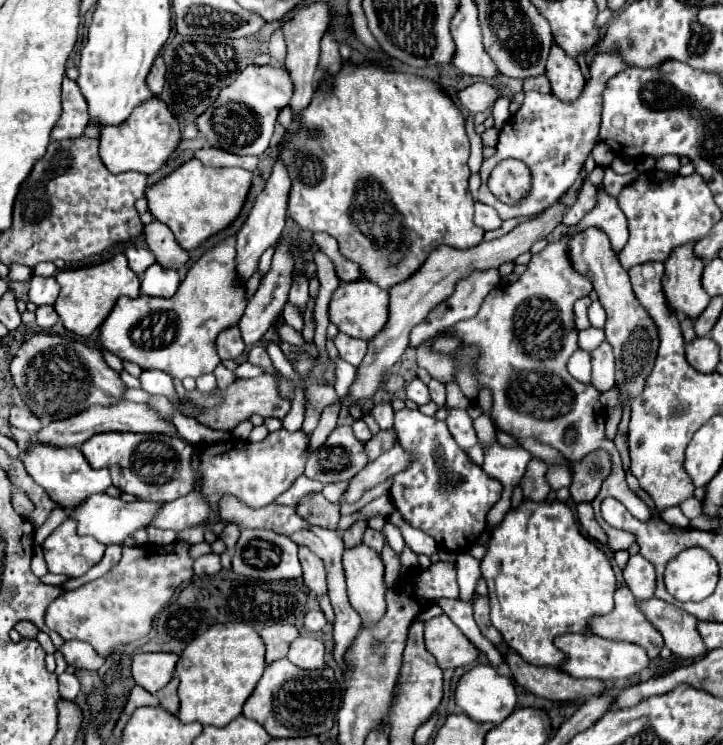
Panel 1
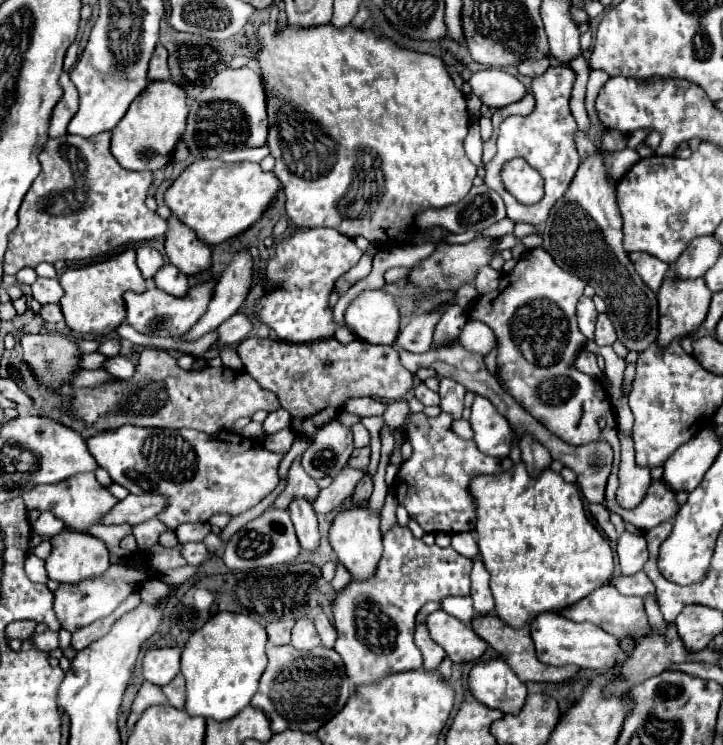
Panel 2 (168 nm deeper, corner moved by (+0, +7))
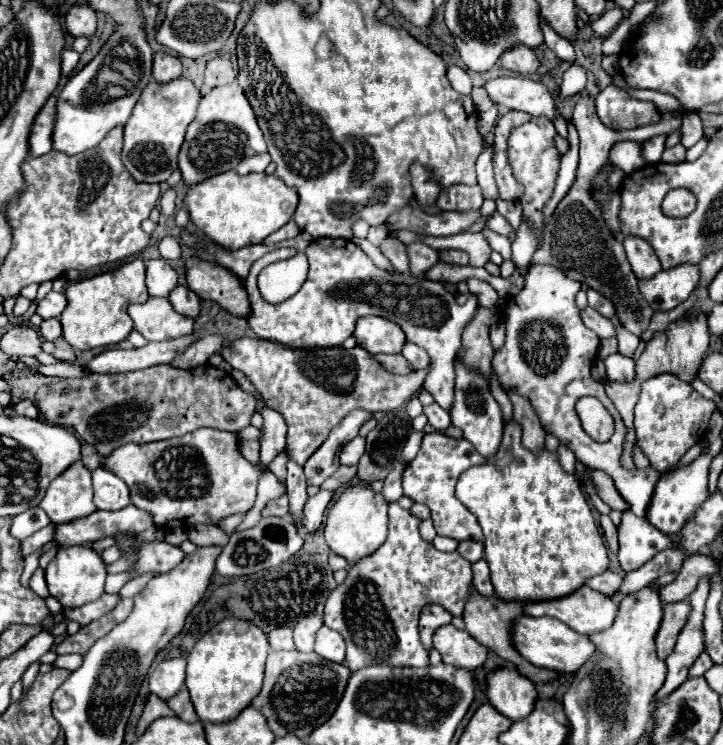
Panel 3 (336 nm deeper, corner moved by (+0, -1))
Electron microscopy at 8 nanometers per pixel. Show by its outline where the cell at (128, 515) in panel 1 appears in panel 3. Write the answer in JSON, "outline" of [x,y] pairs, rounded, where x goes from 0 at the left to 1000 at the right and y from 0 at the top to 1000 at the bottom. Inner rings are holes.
{"outline":[[[111,619],[94,627],[69,648],[66,662],[55,672],[55,683],[64,686],[72,702],[94,702],[133,686],[127,672],[127,640],[124,635],[113,638],[111,632],[119,632]]]}

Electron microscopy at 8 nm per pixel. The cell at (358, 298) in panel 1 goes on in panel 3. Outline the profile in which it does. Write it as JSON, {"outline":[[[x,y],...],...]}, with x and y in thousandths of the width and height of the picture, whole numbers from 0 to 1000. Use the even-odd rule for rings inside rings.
{"outline":[[[520,423],[498,426],[490,442],[490,452],[495,463],[503,466],[515,477],[553,474],[562,460],[562,450],[553,442],[553,436],[542,434],[539,428],[520,426]]]}

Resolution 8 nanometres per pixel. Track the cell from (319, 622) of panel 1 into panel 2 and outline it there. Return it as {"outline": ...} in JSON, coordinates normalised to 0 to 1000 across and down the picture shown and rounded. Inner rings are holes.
{"outline":[[[440,823],[437,831],[434,831],[434,836],[437,836],[437,847],[440,847],[440,852],[443,852],[445,866],[448,866],[448,868],[462,868],[467,850],[465,850],[462,839],[454,834],[454,828],[451,828],[448,823]]]}

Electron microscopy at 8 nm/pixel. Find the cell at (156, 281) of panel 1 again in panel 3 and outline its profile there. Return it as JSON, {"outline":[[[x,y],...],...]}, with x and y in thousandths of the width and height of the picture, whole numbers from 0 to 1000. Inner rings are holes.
{"outline":[[[243,383],[243,391],[238,391],[238,396],[232,396],[232,404],[252,423],[274,426],[274,420],[277,420],[277,399],[254,383]]]}

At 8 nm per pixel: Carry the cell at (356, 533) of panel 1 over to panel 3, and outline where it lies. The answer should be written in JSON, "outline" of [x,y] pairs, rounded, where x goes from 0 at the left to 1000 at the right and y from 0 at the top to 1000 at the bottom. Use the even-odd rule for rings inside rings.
{"outline":[[[559,546],[523,557],[523,570],[506,587],[506,608],[495,621],[495,640],[503,651],[531,646],[550,624],[570,565]]]}

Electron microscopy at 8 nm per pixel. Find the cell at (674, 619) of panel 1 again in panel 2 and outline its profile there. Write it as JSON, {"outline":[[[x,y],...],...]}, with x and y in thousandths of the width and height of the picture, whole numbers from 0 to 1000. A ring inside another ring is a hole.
{"outline":[[[882,766],[877,772],[855,772],[855,774],[844,774],[841,780],[844,785],[849,785],[860,799],[880,799],[880,801],[893,801],[896,796],[905,796],[907,791],[902,788],[902,780],[896,777],[896,772],[891,766]]]}

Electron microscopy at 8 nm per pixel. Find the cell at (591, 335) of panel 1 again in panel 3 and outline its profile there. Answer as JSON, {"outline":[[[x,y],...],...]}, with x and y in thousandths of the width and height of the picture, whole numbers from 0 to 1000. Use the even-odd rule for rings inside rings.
{"outline":[[[852,434],[852,452],[855,452],[855,474],[863,479],[877,479],[877,471],[885,463],[885,455],[874,447],[869,447],[863,439],[858,442],[858,436]]]}

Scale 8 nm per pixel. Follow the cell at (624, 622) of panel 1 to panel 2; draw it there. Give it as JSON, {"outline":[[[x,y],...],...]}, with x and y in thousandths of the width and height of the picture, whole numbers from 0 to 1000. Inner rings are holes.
{"outline":[[[844,783],[830,785],[813,801],[802,804],[797,812],[777,817],[775,826],[780,826],[783,831],[791,831],[797,836],[816,834],[816,836],[833,842],[838,850],[844,850],[849,855],[858,855],[858,852],[882,852],[882,855],[891,855],[896,850],[896,834],[893,834],[888,804],[885,801],[863,801]]]}

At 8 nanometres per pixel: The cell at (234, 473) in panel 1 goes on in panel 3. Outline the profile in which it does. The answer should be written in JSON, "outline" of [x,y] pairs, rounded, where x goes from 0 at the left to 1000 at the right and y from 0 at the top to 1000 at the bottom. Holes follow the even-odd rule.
{"outline":[[[271,576],[254,587],[199,597],[177,595],[155,605],[155,611],[144,613],[141,627],[166,640],[177,651],[183,678],[205,686],[213,694],[216,707],[221,710],[235,710],[238,705],[252,707],[271,707],[279,702],[302,705],[315,691],[346,686],[354,672],[357,646],[365,635],[365,624],[351,624],[335,613],[329,592],[321,581],[299,576]]]}

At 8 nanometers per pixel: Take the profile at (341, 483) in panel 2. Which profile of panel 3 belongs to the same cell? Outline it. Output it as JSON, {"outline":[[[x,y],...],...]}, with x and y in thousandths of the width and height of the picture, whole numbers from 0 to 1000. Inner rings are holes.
{"outline":[[[443,659],[440,664],[429,667],[420,678],[420,705],[423,705],[423,713],[437,713],[445,699],[448,699],[448,689],[451,689],[451,681],[459,670],[459,659]]]}

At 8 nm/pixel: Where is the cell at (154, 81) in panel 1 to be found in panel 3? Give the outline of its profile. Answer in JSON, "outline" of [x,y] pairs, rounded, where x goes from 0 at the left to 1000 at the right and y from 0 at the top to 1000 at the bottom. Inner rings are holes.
{"outline":[[[219,68],[213,71],[213,93],[210,93],[210,106],[219,111],[232,111],[241,109],[252,101],[252,85],[243,74]]]}

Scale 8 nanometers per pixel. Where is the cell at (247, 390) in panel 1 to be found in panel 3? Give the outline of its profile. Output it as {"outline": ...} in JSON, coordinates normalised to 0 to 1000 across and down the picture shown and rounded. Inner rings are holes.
{"outline":[[[216,490],[199,498],[183,498],[177,503],[124,503],[113,509],[80,509],[69,517],[58,517],[47,541],[66,568],[97,573],[111,589],[130,597],[136,611],[152,611],[158,603],[174,595],[207,595],[235,587],[252,587],[277,573],[293,573],[304,579],[329,581],[346,570],[346,560],[354,552],[354,536],[321,509],[310,495],[279,490],[268,495],[243,495],[238,490]]]}

